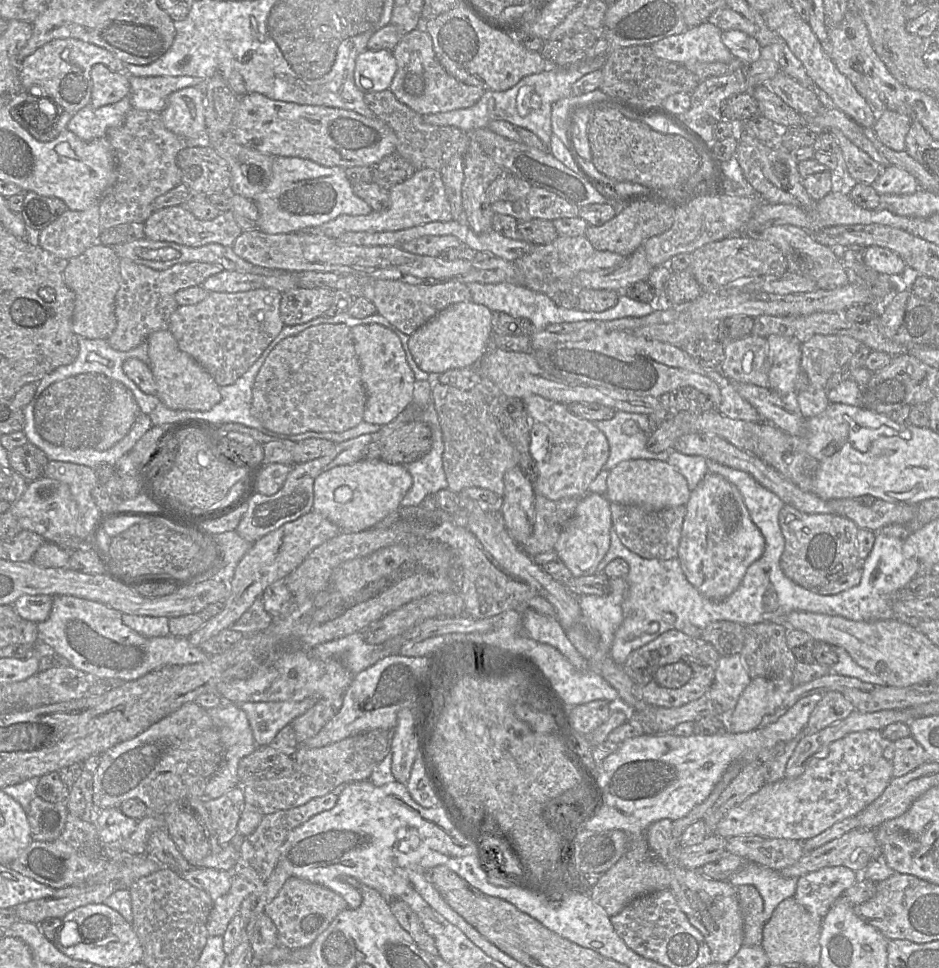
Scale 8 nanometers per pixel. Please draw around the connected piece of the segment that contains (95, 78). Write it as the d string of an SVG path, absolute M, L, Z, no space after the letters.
M98 63L91 69L92 92L90 104L94 108L110 105L130 93L129 76L125 72L113 72Z

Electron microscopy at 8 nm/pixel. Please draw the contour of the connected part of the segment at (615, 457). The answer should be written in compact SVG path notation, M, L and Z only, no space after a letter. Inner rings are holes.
M616 411L605 420L593 421L598 429L606 436L609 443L609 457L603 466L604 470L610 471L618 463L626 460L652 459L667 461L671 450L660 453L652 453L646 448L649 431L648 415ZM627 420L633 420L640 428L632 435L626 435L622 431L622 425Z

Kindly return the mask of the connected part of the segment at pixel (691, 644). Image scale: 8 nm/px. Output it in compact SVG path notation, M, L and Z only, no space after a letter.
M676 629L632 651L622 668L633 681L633 695L646 705L674 708L704 696L715 676L718 652L701 638L692 638Z

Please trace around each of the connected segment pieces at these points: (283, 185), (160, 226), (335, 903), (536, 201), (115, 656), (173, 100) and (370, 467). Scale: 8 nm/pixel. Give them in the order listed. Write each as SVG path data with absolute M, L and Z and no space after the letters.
M273 157L272 176L266 189L254 200L259 219L257 229L282 234L319 227L340 215L368 215L371 207L353 192L342 167L325 167L300 157Z
M185 205L166 207L153 212L145 221L145 238L153 241L168 241L189 247L220 244L232 247L243 230L236 223L232 210L220 212L212 220L197 219Z
M290 876L264 912L277 929L278 945L288 949L308 947L347 908L346 902L336 893L310 881Z
M532 187L529 193L515 202L497 201L492 205L495 214L504 214L518 221L532 219L555 220L579 216L580 207L543 188Z
M70 595L53 596L49 617L37 623L40 641L51 646L58 655L69 660L71 666L85 672L93 679L115 678L124 682L136 680L145 674L167 665L185 665L202 662L209 657L198 646L190 643L187 637L168 635L148 638L138 634L122 621L122 613L102 603Z
M205 82L173 92L160 112L166 129L187 141L187 147L207 145Z
M361 459L353 464L333 467L318 475L313 487L313 511L320 513L341 531L360 532L396 511L413 483L411 474L402 464Z

